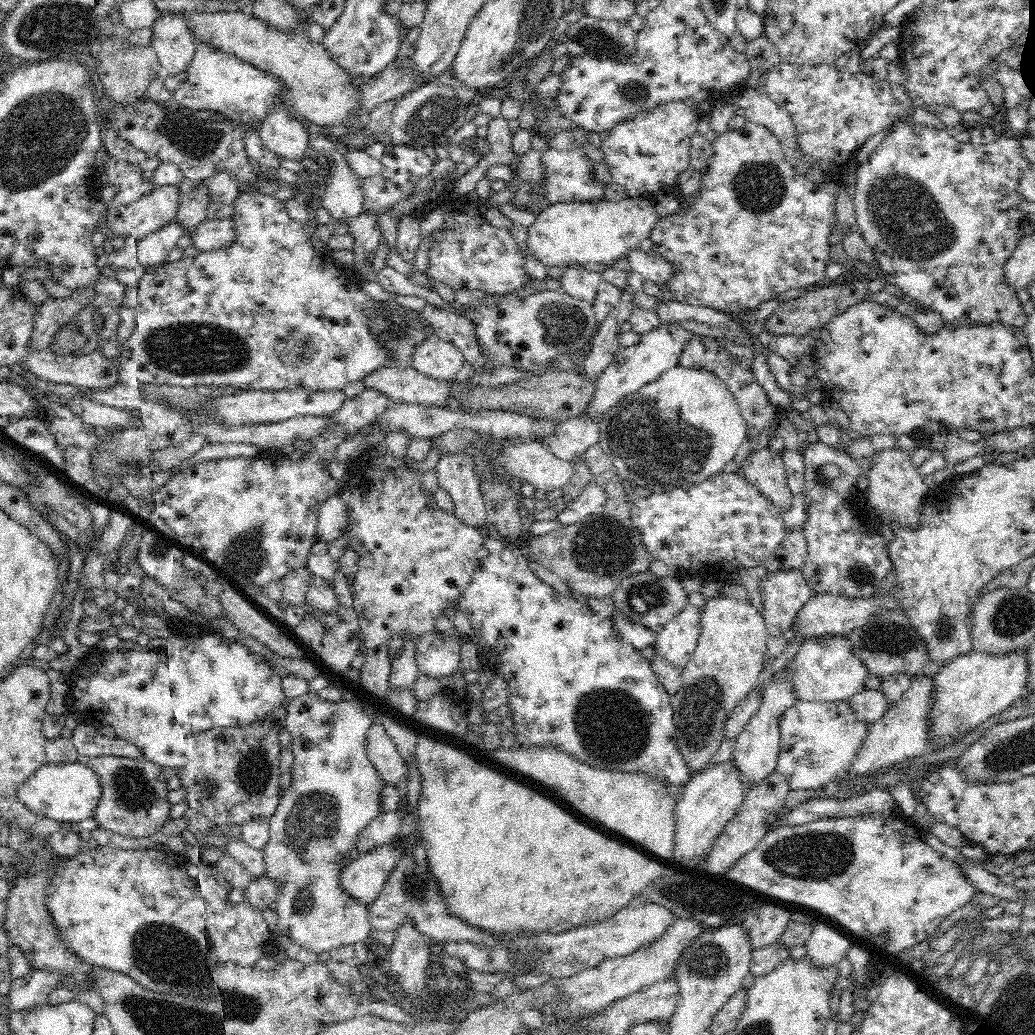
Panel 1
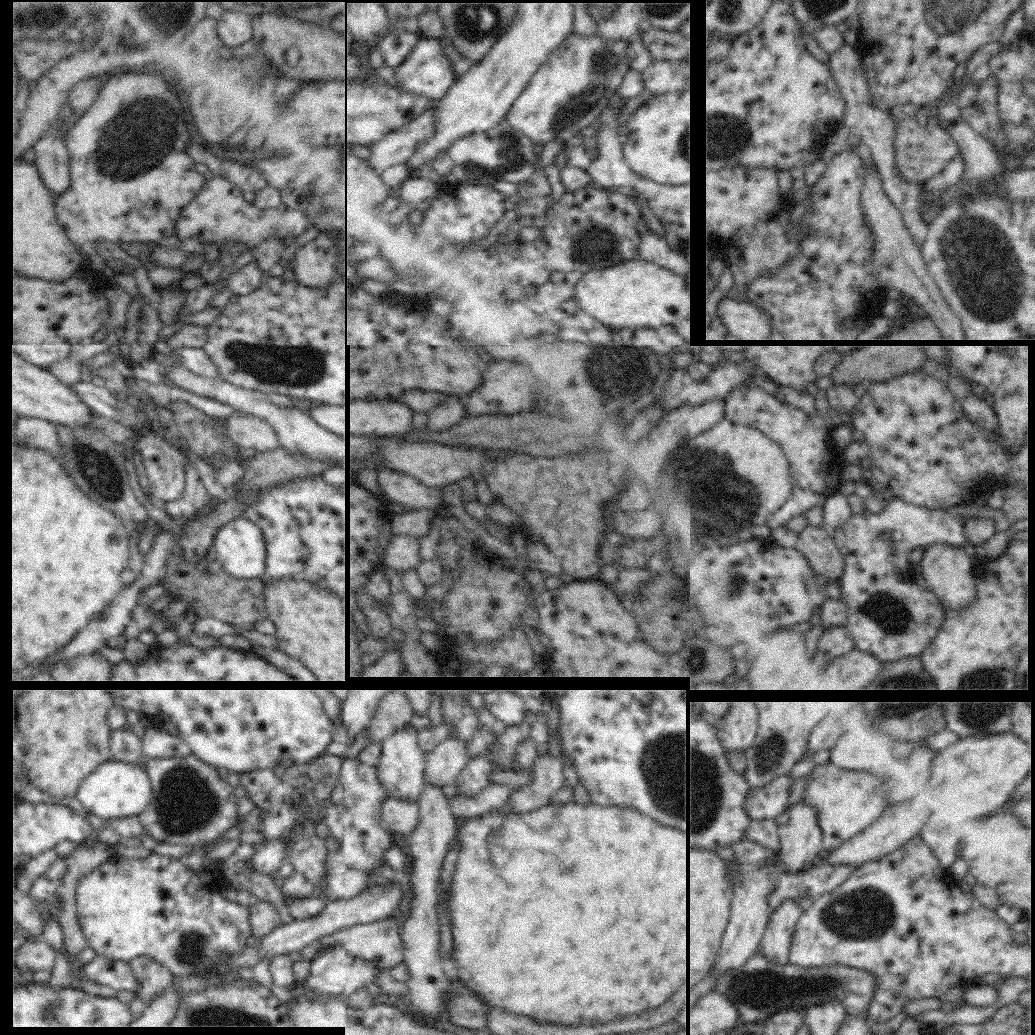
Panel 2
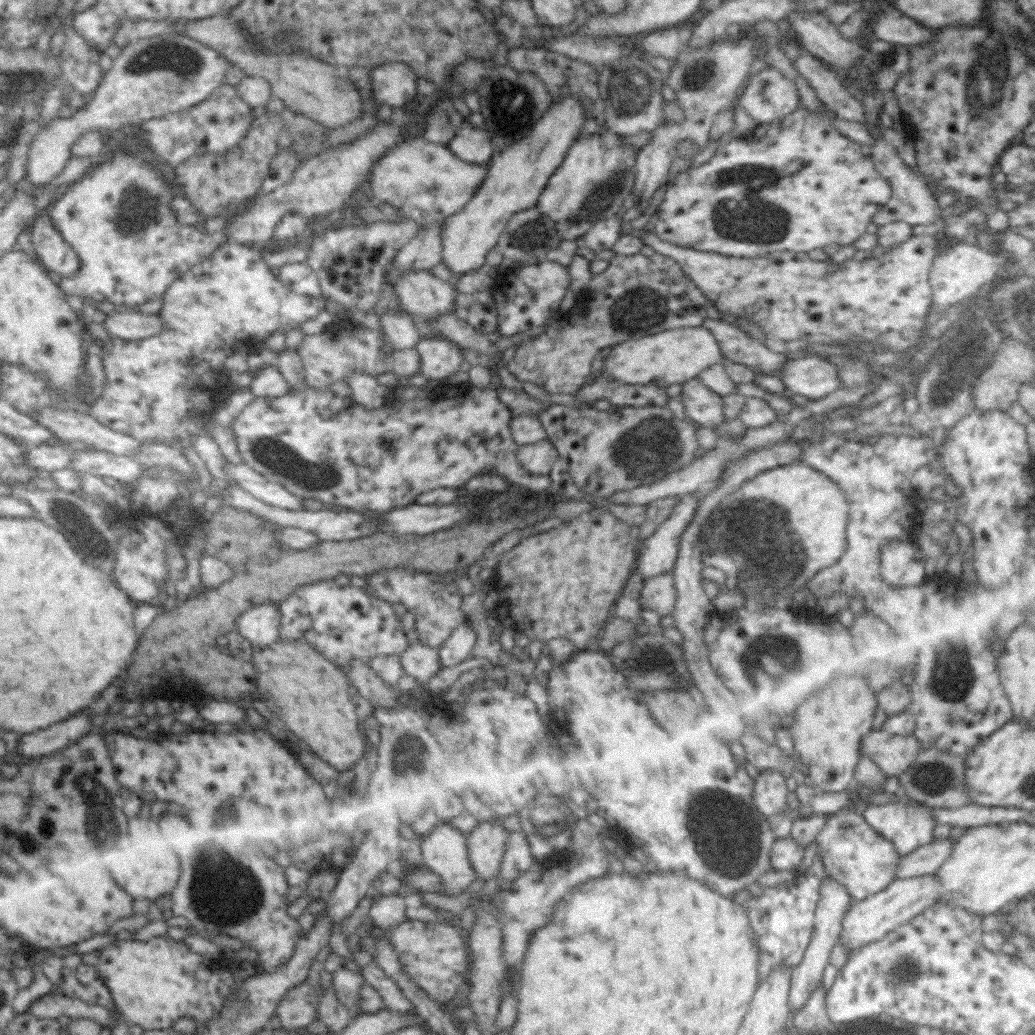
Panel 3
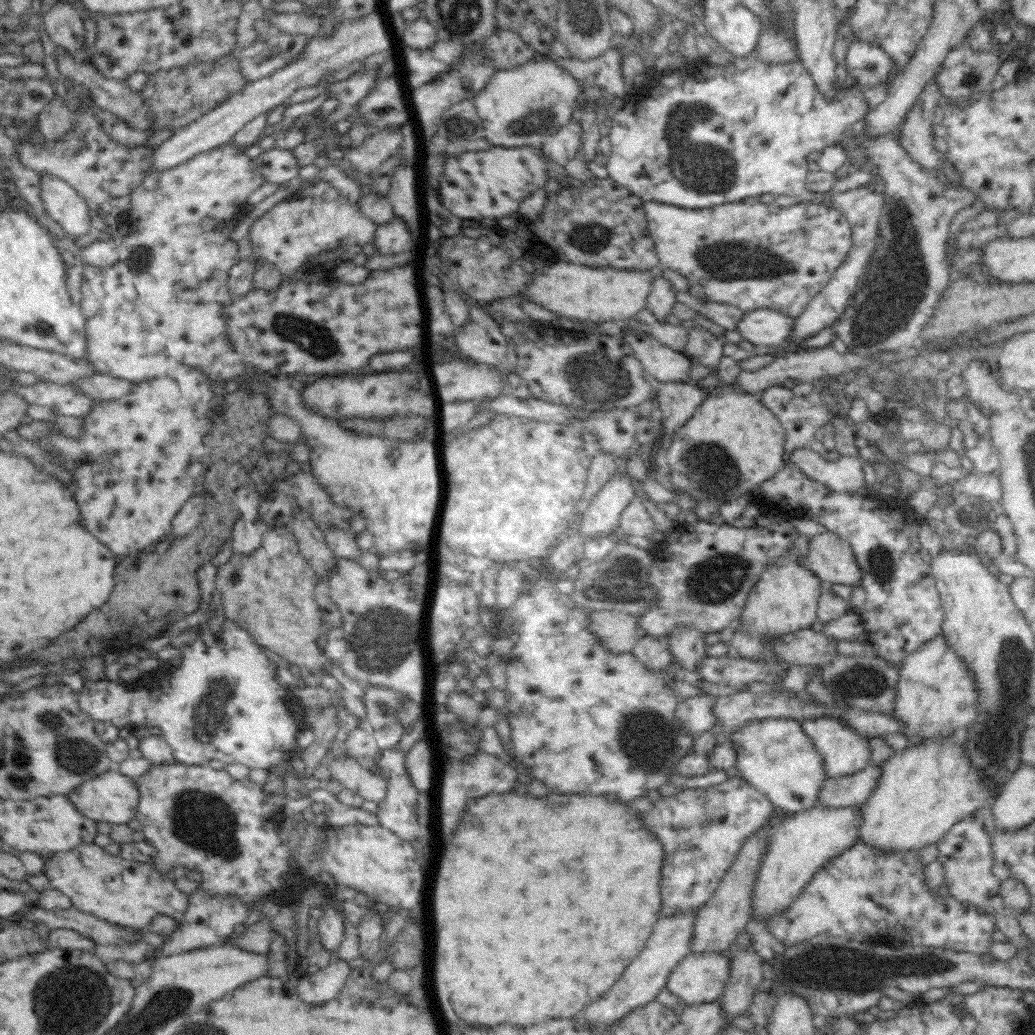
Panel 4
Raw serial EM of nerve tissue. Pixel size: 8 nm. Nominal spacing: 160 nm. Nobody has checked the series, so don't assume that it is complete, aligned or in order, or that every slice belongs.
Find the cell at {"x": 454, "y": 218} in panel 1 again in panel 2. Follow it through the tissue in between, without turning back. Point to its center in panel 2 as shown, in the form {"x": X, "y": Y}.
{"x": 555, "y": 311}

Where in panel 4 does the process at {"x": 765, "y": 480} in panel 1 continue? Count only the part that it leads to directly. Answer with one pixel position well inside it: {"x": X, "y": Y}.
{"x": 831, "y": 558}

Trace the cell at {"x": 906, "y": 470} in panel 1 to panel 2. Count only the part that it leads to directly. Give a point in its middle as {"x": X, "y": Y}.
{"x": 949, "y": 571}

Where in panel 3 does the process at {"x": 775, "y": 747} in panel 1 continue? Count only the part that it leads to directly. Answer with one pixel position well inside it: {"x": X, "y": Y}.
{"x": 829, "y": 914}

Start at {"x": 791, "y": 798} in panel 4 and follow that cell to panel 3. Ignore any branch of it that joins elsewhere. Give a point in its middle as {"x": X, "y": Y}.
{"x": 851, "y": 852}

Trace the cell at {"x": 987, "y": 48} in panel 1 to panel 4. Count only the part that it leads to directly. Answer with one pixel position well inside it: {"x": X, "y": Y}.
{"x": 1031, "y": 6}

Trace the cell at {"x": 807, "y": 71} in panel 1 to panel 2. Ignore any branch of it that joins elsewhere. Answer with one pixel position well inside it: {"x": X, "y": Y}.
{"x": 920, "y": 151}

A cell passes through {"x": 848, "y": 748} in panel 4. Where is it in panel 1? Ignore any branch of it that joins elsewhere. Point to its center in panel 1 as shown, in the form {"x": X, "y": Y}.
{"x": 824, "y": 671}

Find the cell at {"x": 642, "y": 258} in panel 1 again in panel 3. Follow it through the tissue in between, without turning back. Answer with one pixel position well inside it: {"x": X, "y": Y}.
{"x": 812, "y": 376}

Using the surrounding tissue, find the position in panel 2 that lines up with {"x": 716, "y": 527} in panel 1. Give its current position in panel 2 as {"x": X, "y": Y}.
{"x": 764, "y": 582}

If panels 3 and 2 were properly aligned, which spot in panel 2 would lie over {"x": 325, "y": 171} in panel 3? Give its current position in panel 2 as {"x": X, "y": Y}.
{"x": 293, "y": 100}

